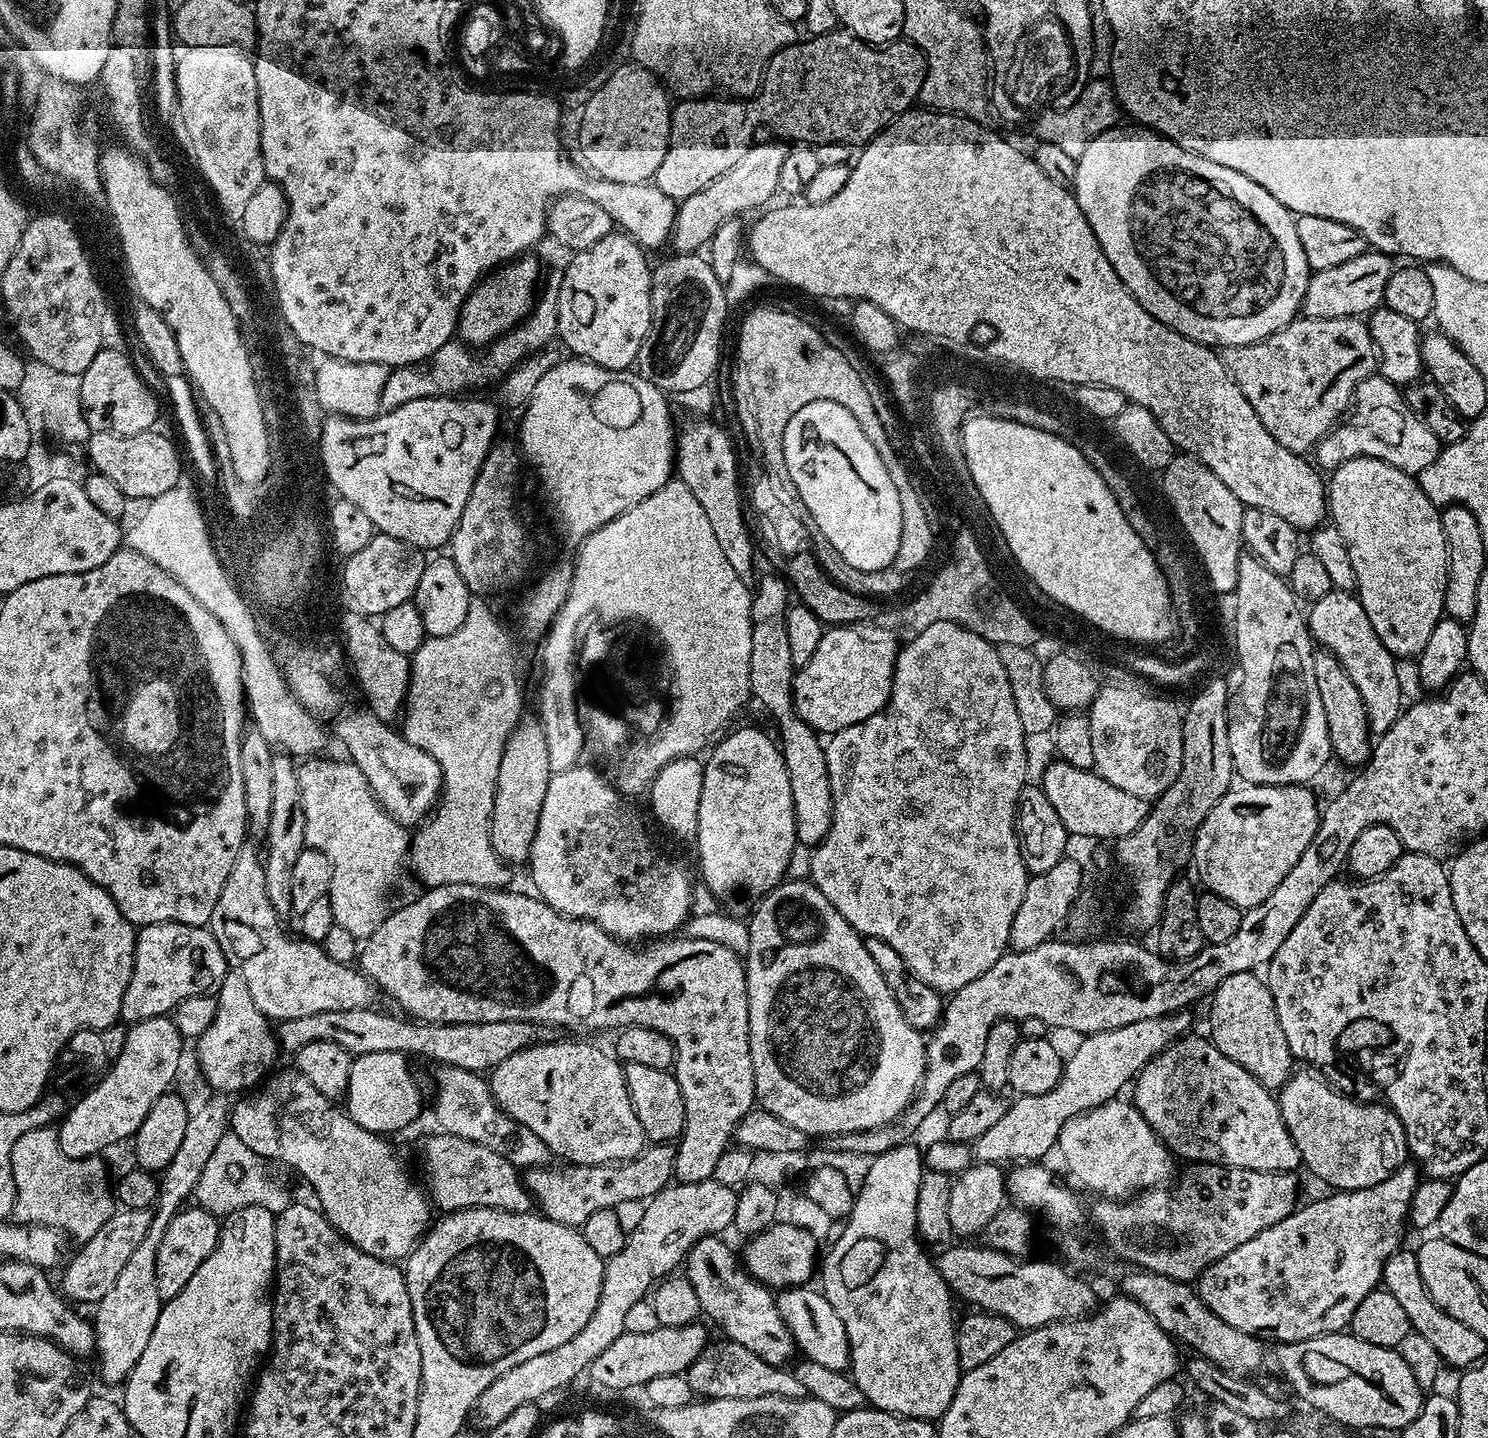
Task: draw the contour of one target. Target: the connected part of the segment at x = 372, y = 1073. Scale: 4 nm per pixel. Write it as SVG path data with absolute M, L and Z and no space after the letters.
M403 1052L362 1054L350 1066L346 1111L362 1130L392 1134L408 1128L420 1116L420 1084L408 1069L409 1057Z

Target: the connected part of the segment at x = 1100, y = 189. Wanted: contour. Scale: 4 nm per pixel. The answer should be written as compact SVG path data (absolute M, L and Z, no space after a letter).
M1117 126L1109 132L1098 134L1086 150L1076 159L1076 177L1072 183L1074 195L1082 214L1086 214L1086 222L1090 222L1090 230L1094 230L1094 238L1102 246L1106 258L1110 258L1110 266L1122 278L1129 288L1130 294L1158 322L1170 326L1178 334L1190 338L1199 344L1207 344L1216 350L1246 346L1253 340L1261 340L1286 326L1301 315L1304 306L1304 295L1308 285L1310 269L1306 262L1306 254L1302 251L1302 242L1298 242L1296 216L1274 194L1262 190L1258 182L1250 182L1246 174L1238 174L1238 170L1230 170L1230 166L1218 166L1218 162L1210 162L1210 158L1194 154L1178 142L1166 138L1160 132L1153 132L1143 126L1123 128Z

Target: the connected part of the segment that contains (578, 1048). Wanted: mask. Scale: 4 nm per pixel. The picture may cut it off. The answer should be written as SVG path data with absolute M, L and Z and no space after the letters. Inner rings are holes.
M562 1040L516 1052L492 1069L490 1083L498 1106L514 1122L534 1130L553 1157L561 1156L569 1165L633 1160L645 1148L646 1137L630 1102L621 1061L592 1044Z

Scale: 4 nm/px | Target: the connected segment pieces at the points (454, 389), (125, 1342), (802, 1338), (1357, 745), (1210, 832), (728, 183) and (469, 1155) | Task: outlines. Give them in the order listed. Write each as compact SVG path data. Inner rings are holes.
M562 264L545 267L542 276L543 292L533 303L532 311L524 321L489 345L489 348L481 353L482 358L478 359L479 355L468 349L463 341L453 338L444 343L425 366L419 364L391 369L382 390L381 409L397 409L398 406L416 401L418 398L455 397L473 393L470 391L486 386L493 380L501 381L520 361L547 349L551 345L549 343L552 340L554 342L559 335L557 294L561 292L563 278L565 267Z
M212 1094L200 1109L193 1111L186 1122L186 1131L178 1151L159 1177L160 1193L156 1196L150 1230L146 1230L146 1238L130 1254L126 1267L118 1274L114 1287L106 1293L106 1298L95 1305L94 1327L96 1330L96 1351L94 1360L100 1363L100 1376L108 1384L123 1385L128 1375L134 1370L138 1358L142 1358L142 1350L146 1350L146 1342L150 1342L150 1334L154 1334L154 1326L160 1317L162 1301L155 1281L155 1259L158 1258L159 1244L162 1234L166 1234L166 1226L193 1199L198 1178L202 1178L202 1170L210 1154L214 1154L214 1146L222 1142L225 1132L230 1128L230 1104L223 1095Z
M812 1286L785 1288L776 1296L776 1308L782 1314L786 1326L792 1331L792 1341L805 1357L818 1366L827 1366L829 1370L848 1372L850 1358L850 1342L846 1338L846 1326L842 1326L842 1318L838 1318L838 1310L830 1306L823 1291L812 1289Z
M1323 650L1313 651L1314 678L1318 685L1318 694L1322 698L1322 710L1326 710L1326 730L1330 734L1330 746L1333 757L1344 764L1367 764L1372 756L1374 733L1368 726L1366 702L1362 702L1362 694L1358 694L1358 686L1350 679L1350 674L1334 658L1332 652Z
M1249 784L1226 793L1194 833L1192 860L1203 887L1241 910L1265 900L1318 830L1322 808L1312 790L1302 784Z
M784 142L751 144L742 158L734 166L730 166L730 170L726 170L726 174L718 174L718 178L714 178L710 186L702 186L702 190L690 194L690 198L679 201L670 237L671 251L676 254L699 253L705 246L711 245L722 222L741 217L744 214L742 212L755 213L763 209L769 203L767 200L772 195L777 195L778 173L782 170L788 150L789 145Z
M437 1131L436 1136L424 1140L423 1187L431 1203L441 1213L460 1212L464 1208L497 1208L507 1212L531 1212L534 1208L532 1195L525 1188L521 1173L502 1154L494 1154L478 1142Z

